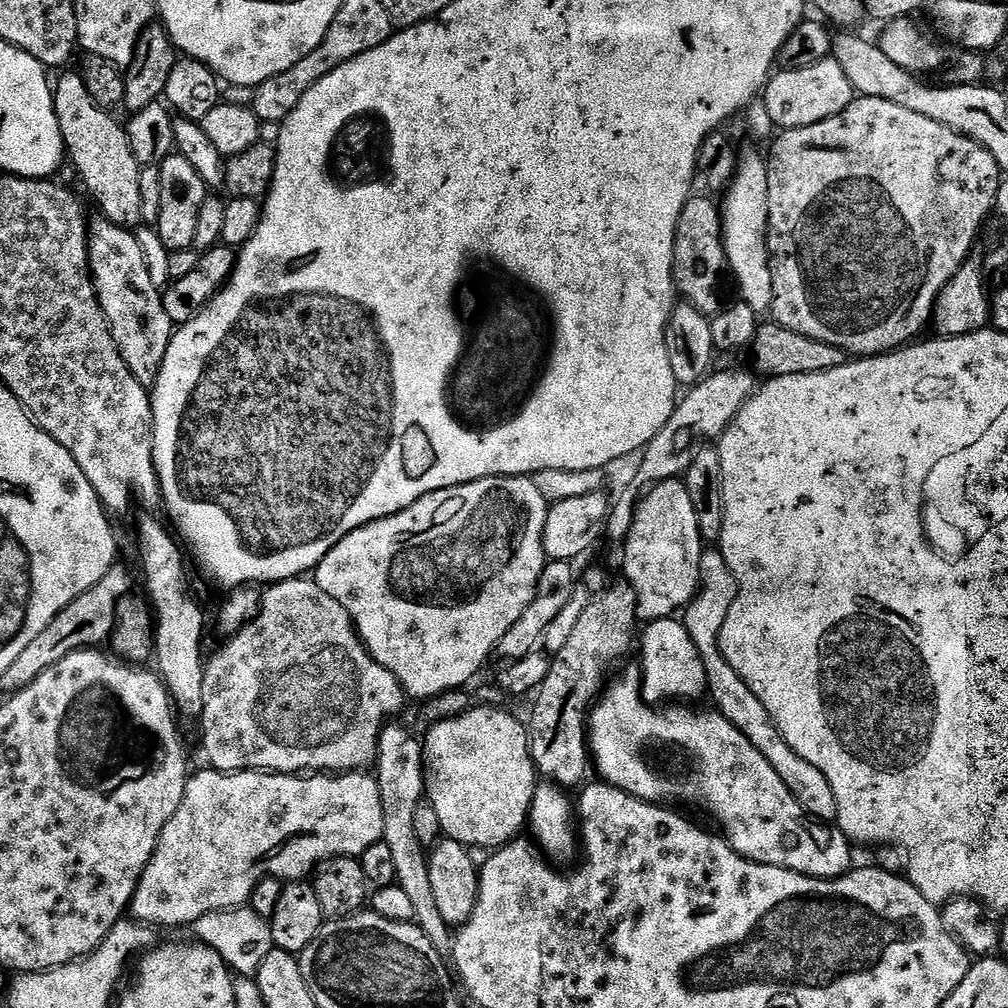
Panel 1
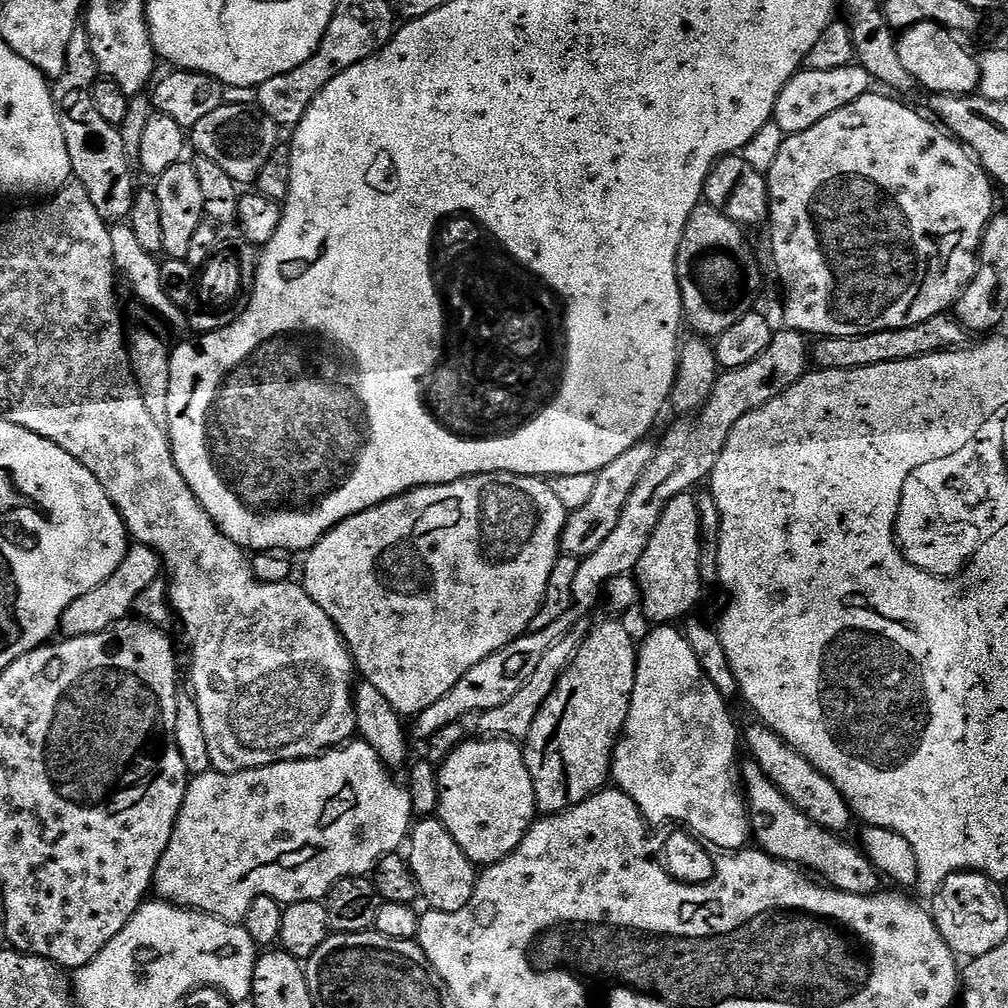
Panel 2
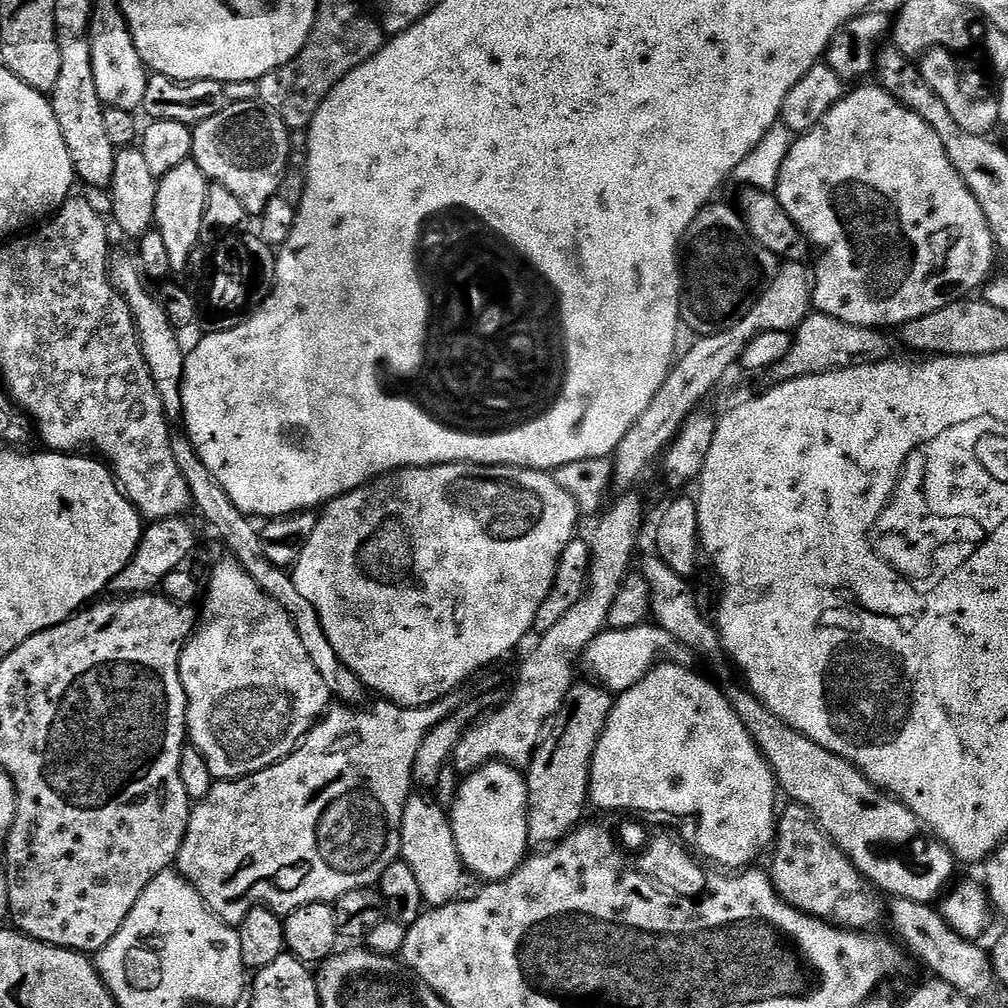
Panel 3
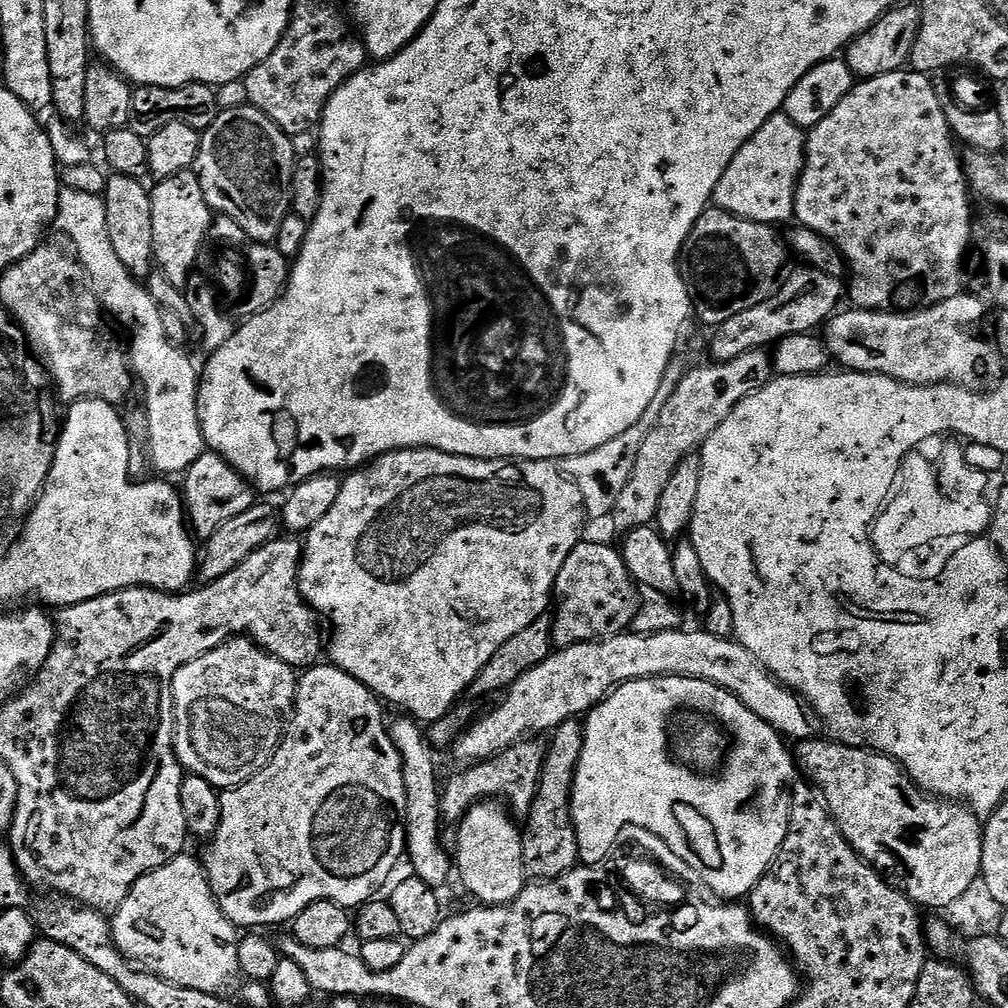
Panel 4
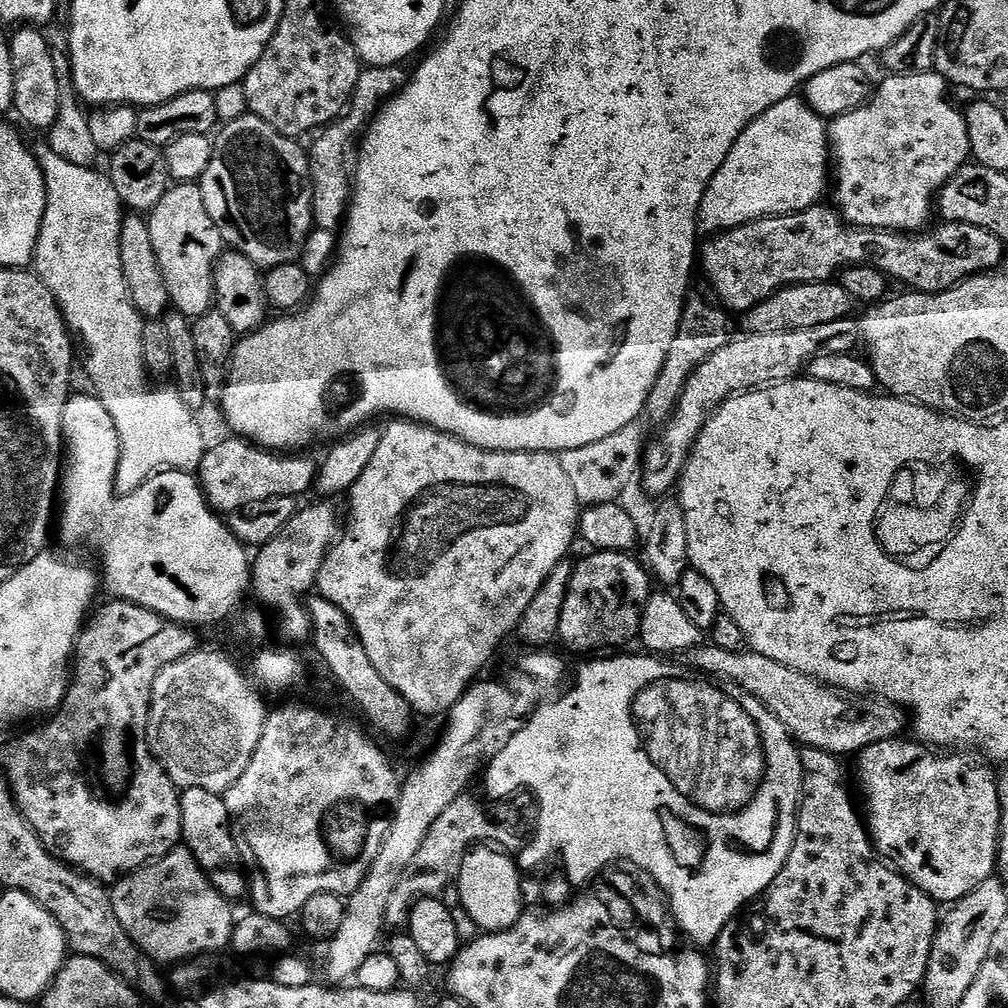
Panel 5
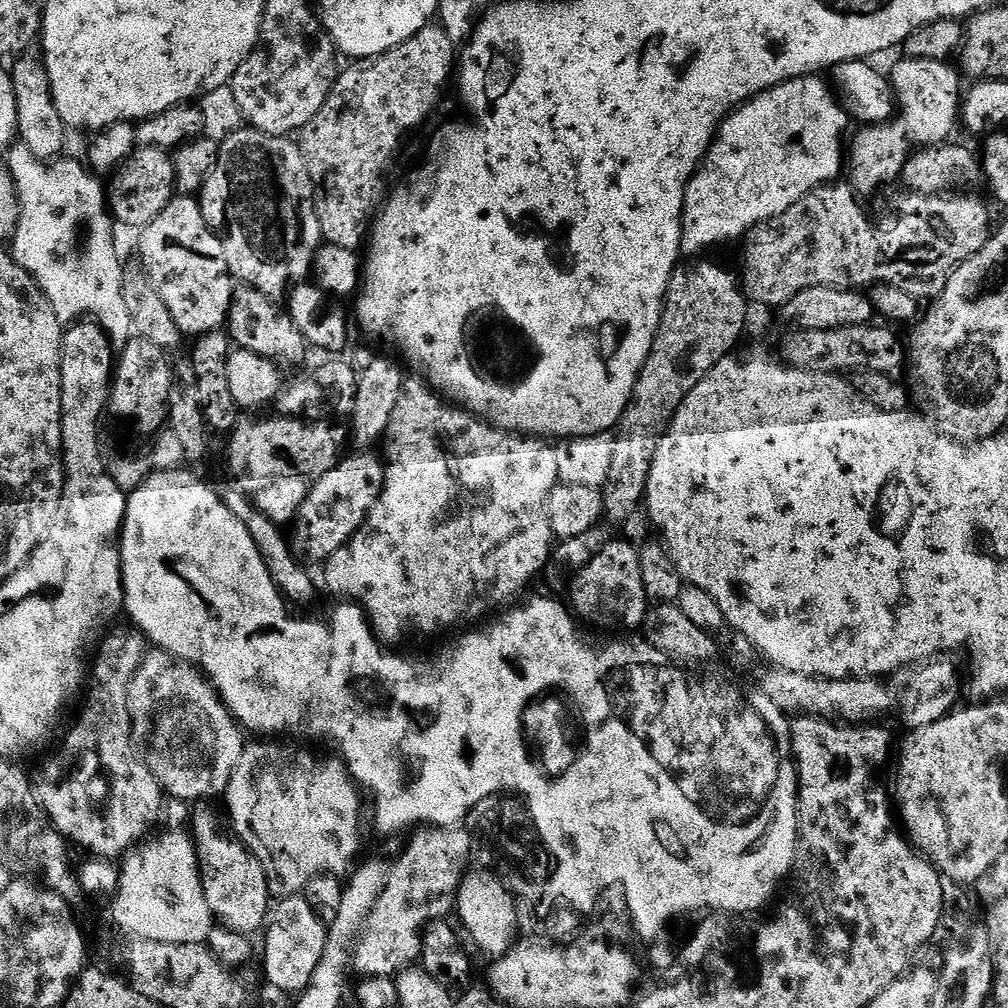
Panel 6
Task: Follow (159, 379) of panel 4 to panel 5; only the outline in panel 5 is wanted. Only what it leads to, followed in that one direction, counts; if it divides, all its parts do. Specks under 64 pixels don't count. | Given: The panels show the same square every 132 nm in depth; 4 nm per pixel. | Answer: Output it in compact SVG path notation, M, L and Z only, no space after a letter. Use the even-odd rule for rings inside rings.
M40 142L40 145L33 147L36 160L39 162L40 170L43 176L45 186L45 208L41 220L39 234L33 255L33 267L35 275L39 276L40 281L48 287L50 294L56 299L56 304L60 307L60 312L64 315L64 323L67 324L69 332L75 334L84 343L84 348L88 351L88 380L93 384L95 395L100 397L102 406L114 418L114 426L118 430L120 439L120 461L116 467L116 492L120 496L128 496L131 492L137 492L144 483L155 473L165 470L175 470L177 472L195 473L199 469L202 458L206 451L204 444L204 432L200 429L200 424L196 421L197 413L186 404L180 397L175 387L169 388L151 388L148 385L150 373L144 362L144 347L142 346L142 334L146 323L145 317L136 309L128 297L126 281L122 276L122 260L120 250L120 230L121 222L124 217L124 207L118 198L118 192L114 189L114 184L110 182L107 173L103 171L96 172L93 167L72 164L65 158L58 156L46 142Z

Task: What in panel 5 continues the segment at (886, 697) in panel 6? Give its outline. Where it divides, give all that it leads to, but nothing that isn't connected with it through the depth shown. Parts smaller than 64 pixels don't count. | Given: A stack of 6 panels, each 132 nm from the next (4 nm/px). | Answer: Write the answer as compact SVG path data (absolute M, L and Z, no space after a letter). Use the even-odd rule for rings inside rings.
M708 642L687 653L686 660L696 671L704 672L713 678L719 678L721 681L735 686L741 693L749 692L751 696L758 698L758 702L762 702L762 706L766 710L770 710L770 714L774 714L774 718L778 718L778 722L782 722L782 726L786 726L792 739L807 748L818 748L823 752L831 752L841 758L848 758L848 755L851 757L853 754L858 754L874 742L899 737L900 730L906 726L905 713L892 700L883 700L881 696L869 696L838 688L829 688L828 685L821 684L813 676L802 674L790 666L782 666L782 662L774 662L774 658L766 658L751 650L731 652L730 650L722 650L715 644Z

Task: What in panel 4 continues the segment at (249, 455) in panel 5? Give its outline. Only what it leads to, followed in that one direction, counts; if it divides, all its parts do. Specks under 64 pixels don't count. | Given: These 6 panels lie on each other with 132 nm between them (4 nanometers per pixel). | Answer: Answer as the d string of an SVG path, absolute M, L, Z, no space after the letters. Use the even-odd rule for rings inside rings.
M205 450L191 466L183 473L182 499L184 511L190 521L190 528L197 537L207 538L222 526L231 516L242 514L250 510L250 506L257 503L258 492L240 473L223 460L216 452Z

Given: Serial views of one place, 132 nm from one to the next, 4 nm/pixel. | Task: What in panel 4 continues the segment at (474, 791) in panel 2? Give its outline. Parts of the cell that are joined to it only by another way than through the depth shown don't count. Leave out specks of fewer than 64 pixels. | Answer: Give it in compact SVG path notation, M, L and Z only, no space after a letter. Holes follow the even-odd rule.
M489 798L473 805L455 829L454 864L458 869L458 876L460 872L465 890L476 899L473 901L481 905L508 904L518 898L518 894L524 889L526 877L523 868L523 838L521 829L516 829L515 822L517 823L503 803Z

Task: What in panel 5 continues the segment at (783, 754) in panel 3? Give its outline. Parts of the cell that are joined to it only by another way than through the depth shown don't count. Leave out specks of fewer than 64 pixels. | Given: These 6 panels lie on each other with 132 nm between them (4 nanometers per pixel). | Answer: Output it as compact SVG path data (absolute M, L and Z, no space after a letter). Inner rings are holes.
M893 738L890 740L883 740L882 742L874 742L870 746L866 746L861 750L860 753L855 757L856 760L856 776L860 779L860 788L864 791L864 804L862 800L862 808L866 813L866 827L868 830L869 836L872 837L872 843L876 845L876 851L885 861L891 862L899 870L899 872L907 878L907 880L912 883L914 886L918 886L923 892L928 896L931 896L933 900L937 902L943 902L943 900L948 900L947 902L955 902L966 894L970 894L974 889L979 886L982 882L993 879L994 873L997 871L998 865L996 863L996 854L1000 850L1000 786L997 780L997 777L992 776L992 772L988 768L976 768L976 764L972 760L967 760L967 755L964 754L937 754L929 745L921 744L915 739L909 738L909 740L904 740L905 738Z

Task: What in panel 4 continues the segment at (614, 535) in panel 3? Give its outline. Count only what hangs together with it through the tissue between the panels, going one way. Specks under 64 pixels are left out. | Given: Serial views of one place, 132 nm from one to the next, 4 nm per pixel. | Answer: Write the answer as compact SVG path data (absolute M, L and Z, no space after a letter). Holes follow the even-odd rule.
M764 350L707 363L689 368L670 400L662 407L659 417L651 421L634 460L629 481L614 502L610 515L610 522L620 534L627 534L633 528L651 525L655 521L658 498L662 498L662 490L666 482L670 482L670 474L674 474L686 457L693 455L707 442L710 434L737 404L752 392L766 387L774 376L771 355ZM525 738L512 744L504 752L489 757L488 760L469 763L461 767L464 768L461 772L454 773L449 780L445 779L440 793L440 814L443 823L452 824L451 826L459 825L473 805L489 798L503 798L507 807L517 817L526 818L531 812L531 804L538 792L545 755L545 749L541 746L539 748L532 740L535 739Z

